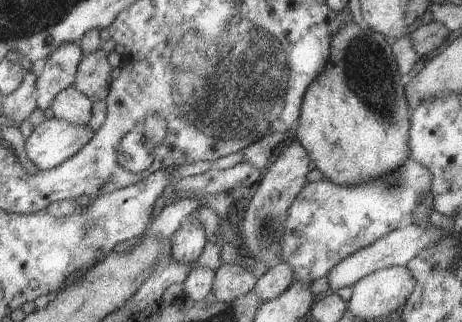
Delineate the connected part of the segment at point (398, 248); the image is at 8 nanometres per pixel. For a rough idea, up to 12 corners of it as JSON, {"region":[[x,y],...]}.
{"region":[[408,221],[337,262],[327,291],[404,266],[445,230]]}

